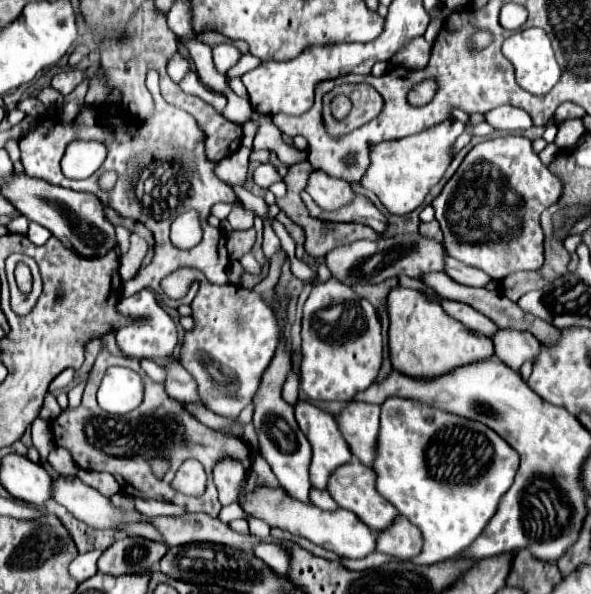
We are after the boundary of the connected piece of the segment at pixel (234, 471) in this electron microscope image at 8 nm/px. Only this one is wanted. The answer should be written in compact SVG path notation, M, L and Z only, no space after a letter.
M223 458L217 466L213 466L213 482L217 486L219 492L219 502L223 506L237 502L237 490L239 490L239 482L245 476L245 468L241 466L241 462L237 462L237 458Z

